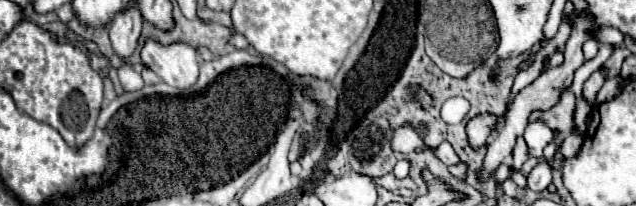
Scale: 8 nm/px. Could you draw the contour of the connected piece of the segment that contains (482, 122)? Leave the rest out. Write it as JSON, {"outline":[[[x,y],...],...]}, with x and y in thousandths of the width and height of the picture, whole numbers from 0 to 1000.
{"outline":[[[753,549],[741,578],[734,578],[731,636],[734,636],[734,675],[737,675],[737,704],[744,714],[744,733],[753,733],[766,704],[766,684],[781,636],[781,558],[778,549]]]}

